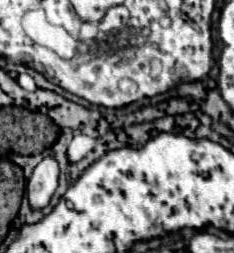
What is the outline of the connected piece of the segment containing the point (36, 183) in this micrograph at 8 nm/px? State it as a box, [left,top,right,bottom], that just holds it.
[27,156,59,210]

